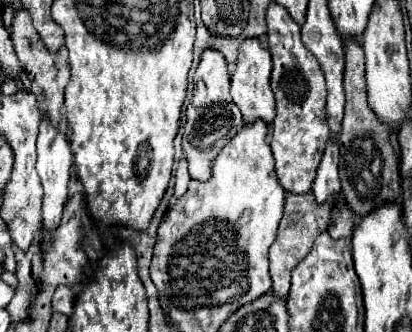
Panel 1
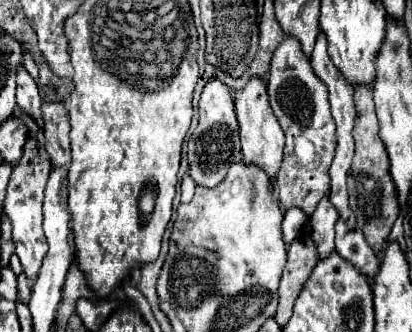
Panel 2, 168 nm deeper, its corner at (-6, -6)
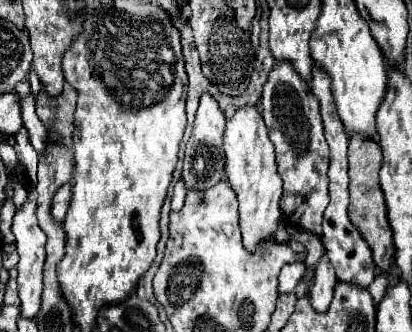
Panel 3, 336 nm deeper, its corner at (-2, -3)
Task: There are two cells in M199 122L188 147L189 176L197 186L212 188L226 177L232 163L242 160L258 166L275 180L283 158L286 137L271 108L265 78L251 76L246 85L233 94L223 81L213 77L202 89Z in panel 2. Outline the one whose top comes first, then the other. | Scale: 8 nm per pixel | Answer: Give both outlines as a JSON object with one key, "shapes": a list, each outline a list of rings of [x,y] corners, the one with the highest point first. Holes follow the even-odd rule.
{"shapes":[[[[251,76],[246,85],[234,94],[234,100],[239,122],[242,161],[248,165],[258,166],[274,181],[281,166],[286,137],[271,108],[265,78]]],[[[213,77],[202,89],[199,102],[199,122],[191,134],[188,147],[189,176],[197,186],[212,188],[226,177],[232,163],[242,160],[239,122],[235,111],[233,90]]]]}

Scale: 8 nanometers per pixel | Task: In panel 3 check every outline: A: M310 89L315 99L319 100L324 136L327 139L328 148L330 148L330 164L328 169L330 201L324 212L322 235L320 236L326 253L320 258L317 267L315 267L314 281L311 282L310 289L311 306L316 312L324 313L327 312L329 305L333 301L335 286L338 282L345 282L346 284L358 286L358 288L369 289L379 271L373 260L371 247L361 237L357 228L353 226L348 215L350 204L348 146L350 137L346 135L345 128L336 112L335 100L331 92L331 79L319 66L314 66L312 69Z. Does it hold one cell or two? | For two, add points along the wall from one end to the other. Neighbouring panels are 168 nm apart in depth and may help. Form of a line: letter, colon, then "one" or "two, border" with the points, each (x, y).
A: two, border (326, 253), (332, 267), (338, 281)

